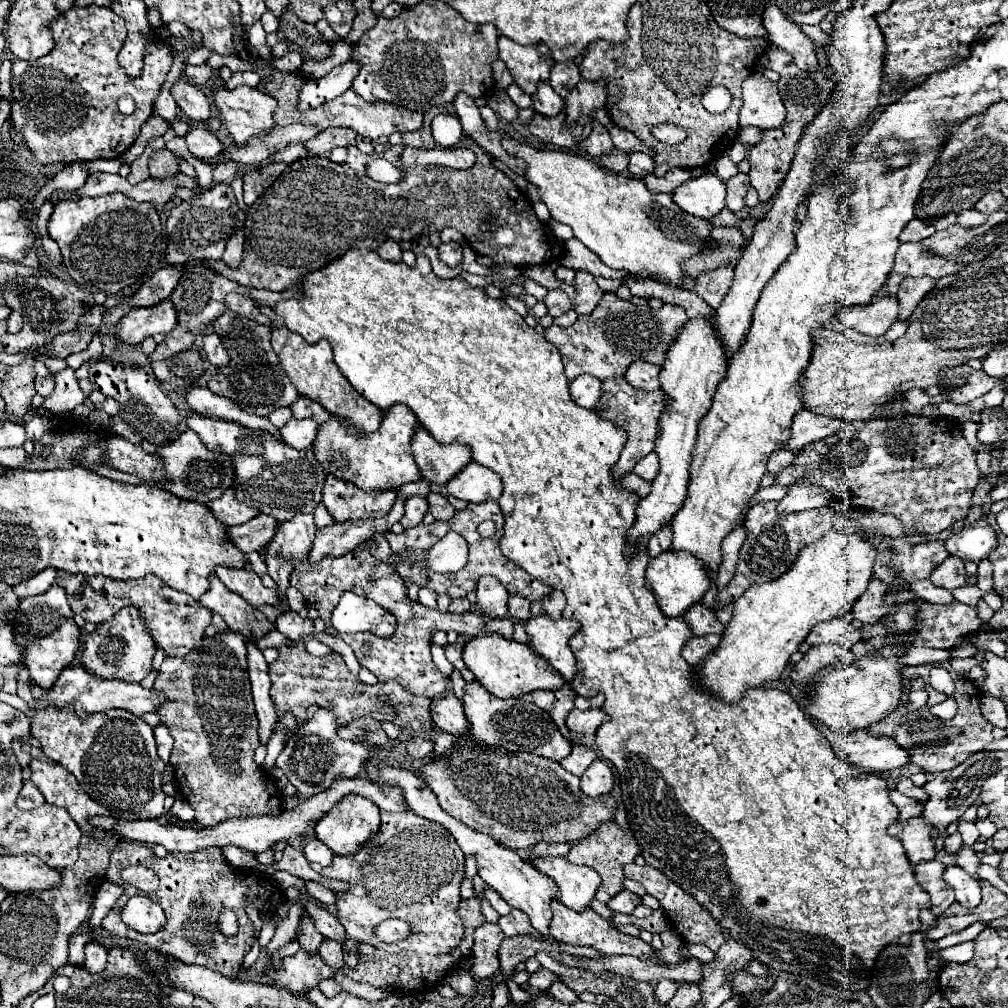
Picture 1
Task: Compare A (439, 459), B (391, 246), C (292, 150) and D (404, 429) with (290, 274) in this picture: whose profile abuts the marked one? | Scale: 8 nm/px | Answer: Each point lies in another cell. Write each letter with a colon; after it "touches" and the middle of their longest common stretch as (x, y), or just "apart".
A: apart
B: touches (384, 241)
C: touches (297, 159)
D: apart

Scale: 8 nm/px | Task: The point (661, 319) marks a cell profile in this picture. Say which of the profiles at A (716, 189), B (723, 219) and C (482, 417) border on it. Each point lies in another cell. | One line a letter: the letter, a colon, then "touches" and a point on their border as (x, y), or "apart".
A: apart
B: apart
C: touches (559, 356)

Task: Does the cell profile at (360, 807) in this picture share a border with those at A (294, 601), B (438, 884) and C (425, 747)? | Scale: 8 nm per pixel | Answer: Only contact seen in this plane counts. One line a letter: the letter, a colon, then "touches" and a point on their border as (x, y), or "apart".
A: apart
B: touches (366, 842)
C: apart

